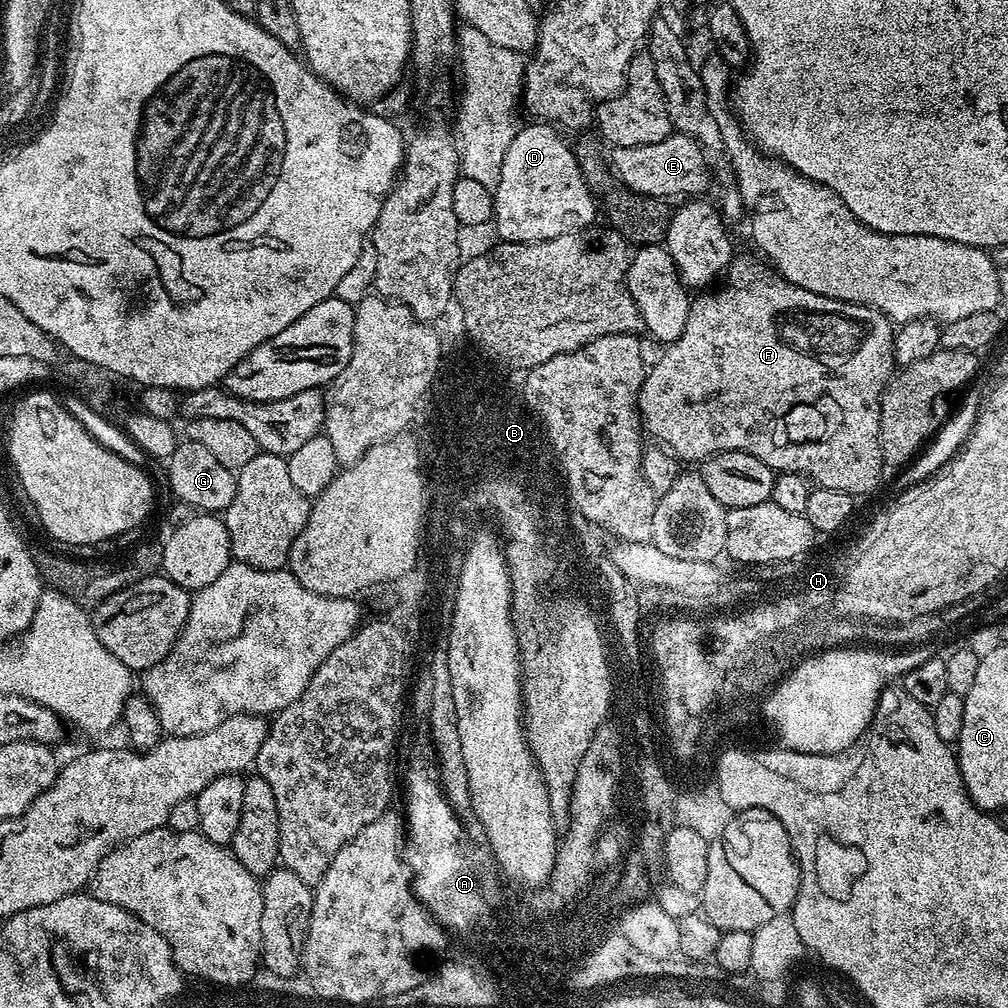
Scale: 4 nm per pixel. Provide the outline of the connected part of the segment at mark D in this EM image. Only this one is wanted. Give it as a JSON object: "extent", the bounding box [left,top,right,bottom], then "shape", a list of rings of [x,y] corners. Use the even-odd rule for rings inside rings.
{"extent":[499,122,598,241],"shape":[[[528,122],[519,129],[516,137],[508,143],[506,158],[503,159],[504,178],[500,186],[499,219],[500,230],[512,239],[528,241],[549,240],[562,234],[582,232],[593,227],[595,216],[598,216],[598,204],[592,191],[582,178],[582,170],[576,161],[576,154],[571,143],[567,144],[561,133],[547,122]]]}

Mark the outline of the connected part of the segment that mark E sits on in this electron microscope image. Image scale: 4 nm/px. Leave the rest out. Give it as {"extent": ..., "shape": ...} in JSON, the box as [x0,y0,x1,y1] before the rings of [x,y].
{"extent":[607,131,708,198],"shape":[[[673,131],[672,135],[662,138],[662,142],[650,142],[646,146],[613,147],[607,158],[614,175],[627,188],[643,196],[696,198],[708,188],[706,153],[693,136],[681,132]]]}

